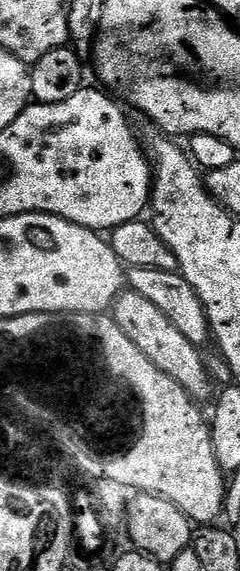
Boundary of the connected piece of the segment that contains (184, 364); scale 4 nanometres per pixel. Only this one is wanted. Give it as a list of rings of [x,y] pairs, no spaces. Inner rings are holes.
[[[130,288],[125,289],[116,298],[116,304],[110,314],[116,319],[118,328],[122,328],[122,332],[126,332],[130,340],[134,340],[138,352],[142,352],[142,356],[146,356],[146,360],[153,362],[159,370],[166,372],[166,376],[182,384],[193,398],[204,400],[204,397],[211,392],[210,380],[199,347],[190,344],[190,340],[182,336],[182,332],[178,332],[178,328],[174,328],[170,320],[166,320],[166,315],[156,305],[150,304],[150,300],[146,300],[146,296]]]

